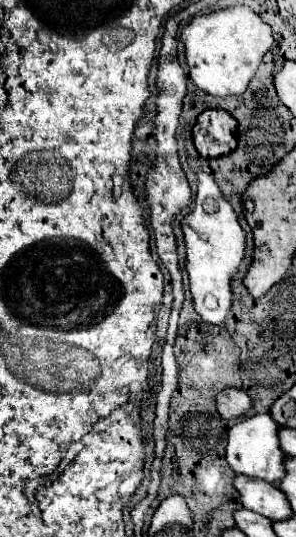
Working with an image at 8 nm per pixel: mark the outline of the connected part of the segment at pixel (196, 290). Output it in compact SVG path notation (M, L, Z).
M197 173L197 193L191 211L181 221L181 231L185 239L185 271L189 277L189 291L193 297L195 311L203 321L213 325L223 325L225 315L231 309L231 289L229 279L237 271L245 255L245 231L241 229L233 207L223 199L223 193L209 173Z

